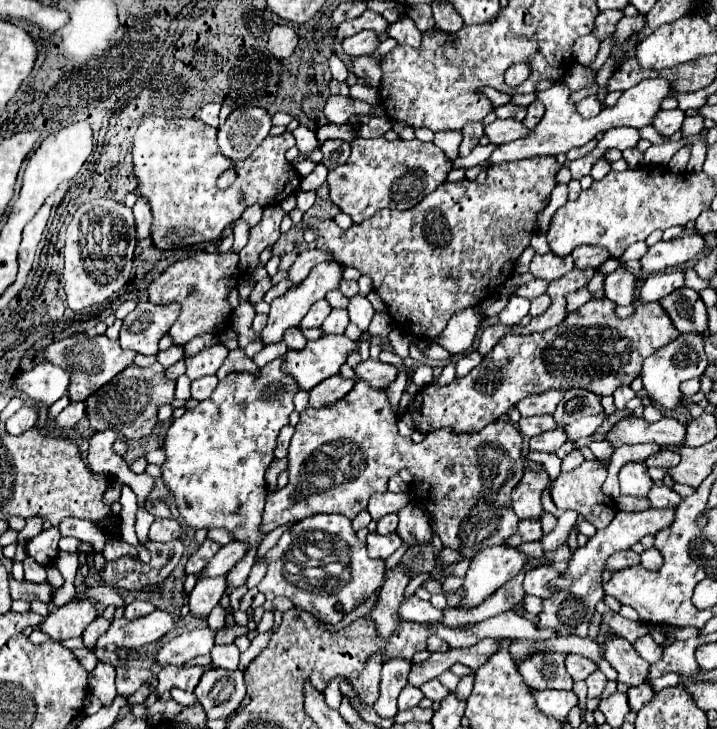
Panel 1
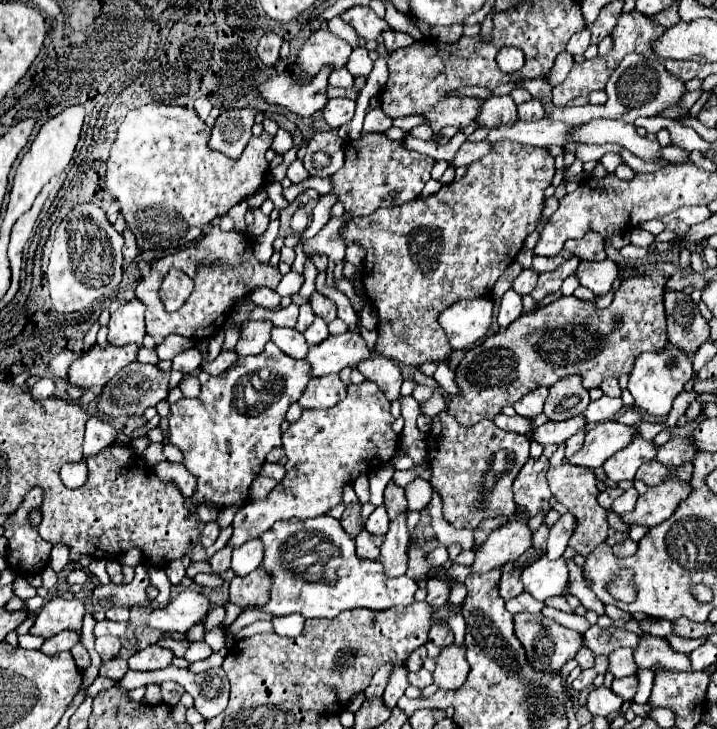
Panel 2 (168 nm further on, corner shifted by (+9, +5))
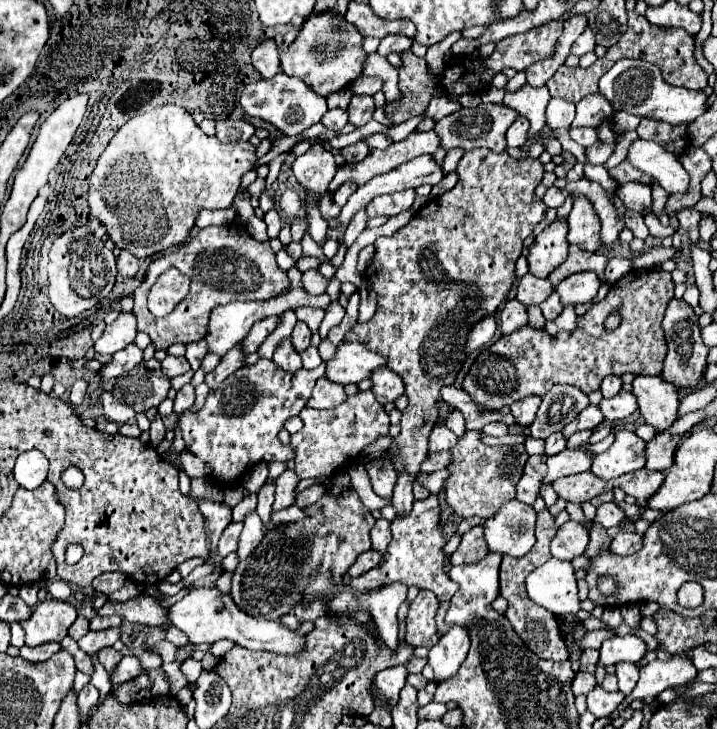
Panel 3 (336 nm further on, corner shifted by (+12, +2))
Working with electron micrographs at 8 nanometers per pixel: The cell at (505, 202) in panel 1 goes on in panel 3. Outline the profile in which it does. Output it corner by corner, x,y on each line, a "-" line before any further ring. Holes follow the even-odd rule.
470,150
458,164
458,176
460,180
450,192
432,198
394,236
378,238
374,242
376,254
366,268
366,278
370,278
372,288
378,294
378,308
372,320
364,324
356,322
344,336
346,342
360,342
374,352
384,354
388,358
388,368
404,378
408,406
402,412
400,436
396,436
392,444
392,450
400,448
392,458
392,464
396,470
412,474
412,478
416,478
420,464
428,454
430,432
440,416
440,390
454,384
466,362
468,330
480,322
480,318
492,316
508,298
508,292
516,282
514,266
522,252
524,238
532,234
534,226
548,210
534,194
534,188
544,176
540,160
516,160
506,152
494,154
492,150

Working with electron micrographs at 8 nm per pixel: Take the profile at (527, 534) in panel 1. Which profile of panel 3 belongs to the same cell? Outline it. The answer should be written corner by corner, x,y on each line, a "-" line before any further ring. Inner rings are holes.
476,526
462,536
462,542
456,548
456,552
452,554
450,562
452,562
452,566
474,564
474,562
480,562
480,558
484,558
484,554
488,554
488,548
484,542
482,526

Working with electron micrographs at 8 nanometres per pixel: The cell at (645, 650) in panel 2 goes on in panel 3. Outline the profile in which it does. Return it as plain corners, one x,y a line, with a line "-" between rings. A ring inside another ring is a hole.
612,636
602,642
600,664
610,666
616,662
638,662
646,654
646,644
638,636

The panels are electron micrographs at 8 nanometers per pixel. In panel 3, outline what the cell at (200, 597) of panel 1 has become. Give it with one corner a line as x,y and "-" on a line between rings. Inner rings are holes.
232,522
228,524
228,528
224,530
220,542
218,542
218,554
224,558
228,556
230,552
238,550
238,538
240,538
240,532
242,532
242,522

